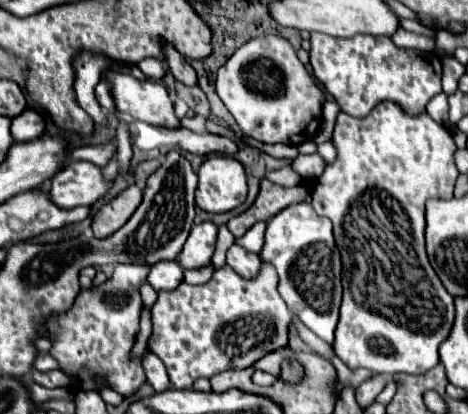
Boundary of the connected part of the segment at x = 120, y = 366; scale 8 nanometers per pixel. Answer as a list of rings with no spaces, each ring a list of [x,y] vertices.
[[[126,263],[116,265],[112,279],[108,279],[98,289],[82,289],[76,297],[74,307],[66,315],[58,315],[50,319],[46,337],[54,337],[54,345],[50,355],[60,361],[60,369],[72,375],[78,389],[96,389],[94,375],[106,375],[108,385],[122,393],[124,397],[132,395],[144,381],[144,369],[138,359],[130,359],[128,353],[136,341],[138,321],[142,311],[140,285],[148,275],[146,265]]]

